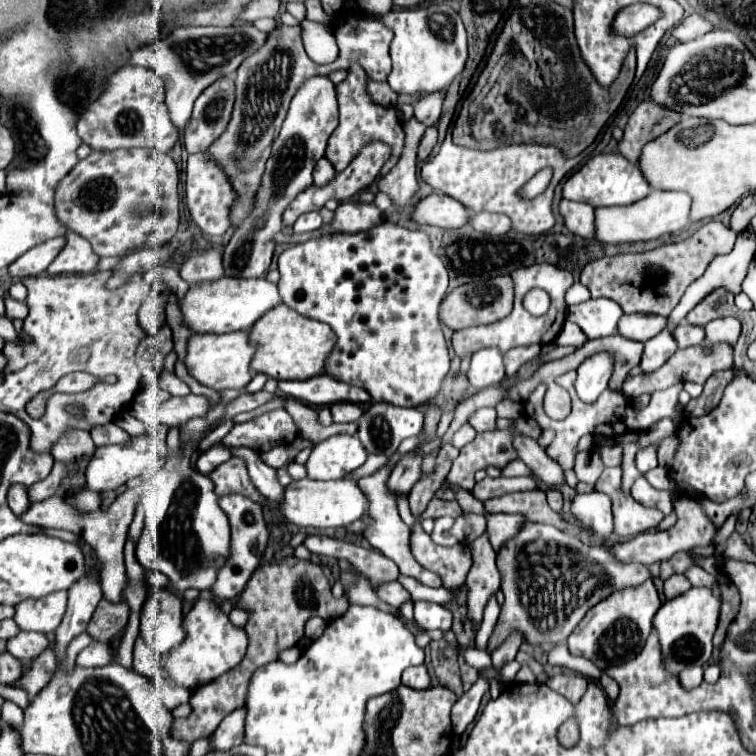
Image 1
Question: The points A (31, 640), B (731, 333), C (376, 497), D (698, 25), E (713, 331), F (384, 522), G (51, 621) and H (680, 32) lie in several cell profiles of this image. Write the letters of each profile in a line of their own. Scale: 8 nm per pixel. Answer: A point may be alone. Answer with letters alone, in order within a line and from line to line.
A
B E
C F
D H
G

